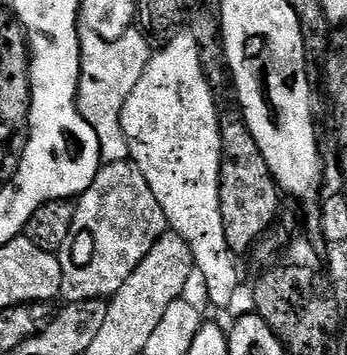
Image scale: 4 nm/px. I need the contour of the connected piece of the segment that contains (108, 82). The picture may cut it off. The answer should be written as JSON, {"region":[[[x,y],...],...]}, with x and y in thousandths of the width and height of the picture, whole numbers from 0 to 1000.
{"region":[[[386,76],[329,115],[285,110],[285,99],[248,90],[233,107],[233,208],[222,248],[222,310],[285,380],[291,451],[300,462],[375,451],[372,394],[354,380],[349,327],[366,268],[389,256],[389,234],[412,223],[412,200],[435,158],[432,107]]]}

